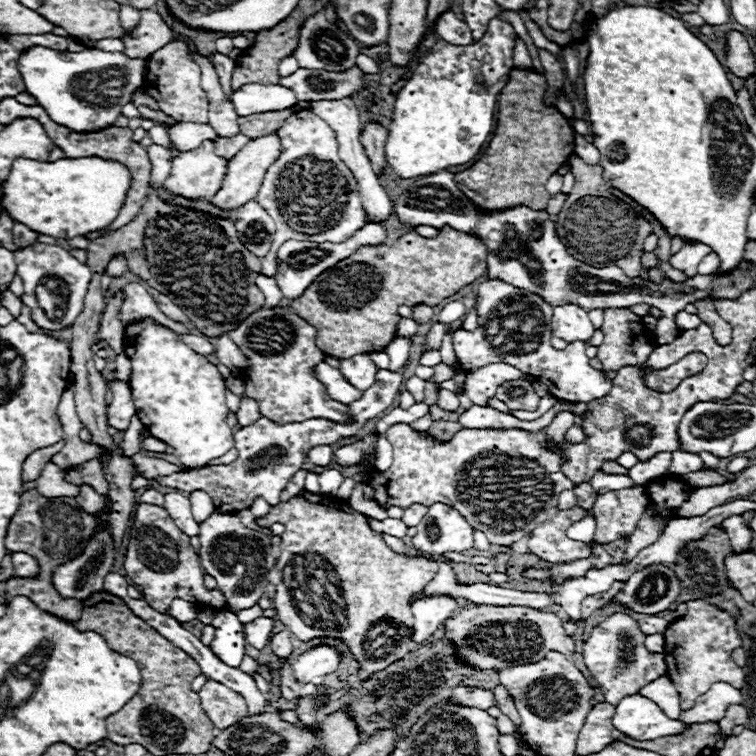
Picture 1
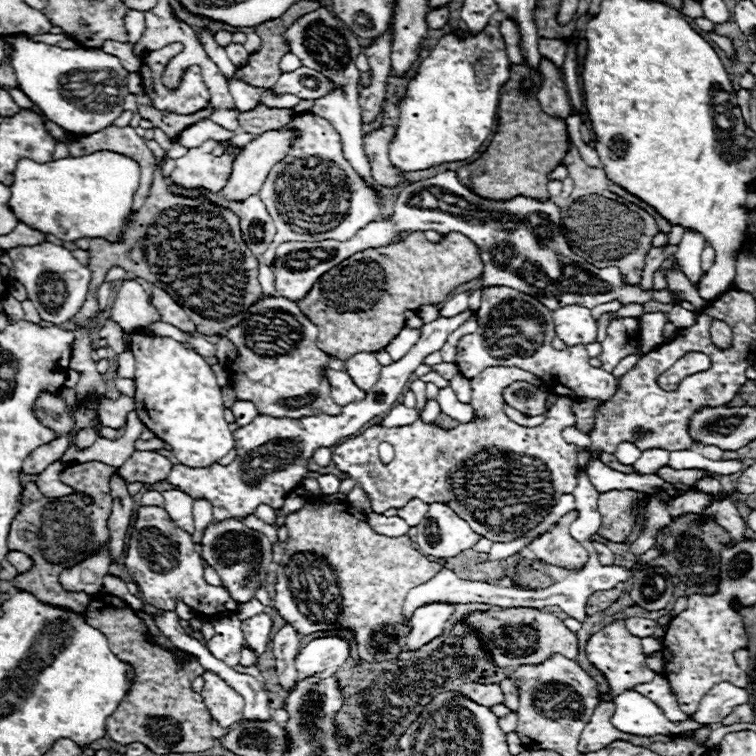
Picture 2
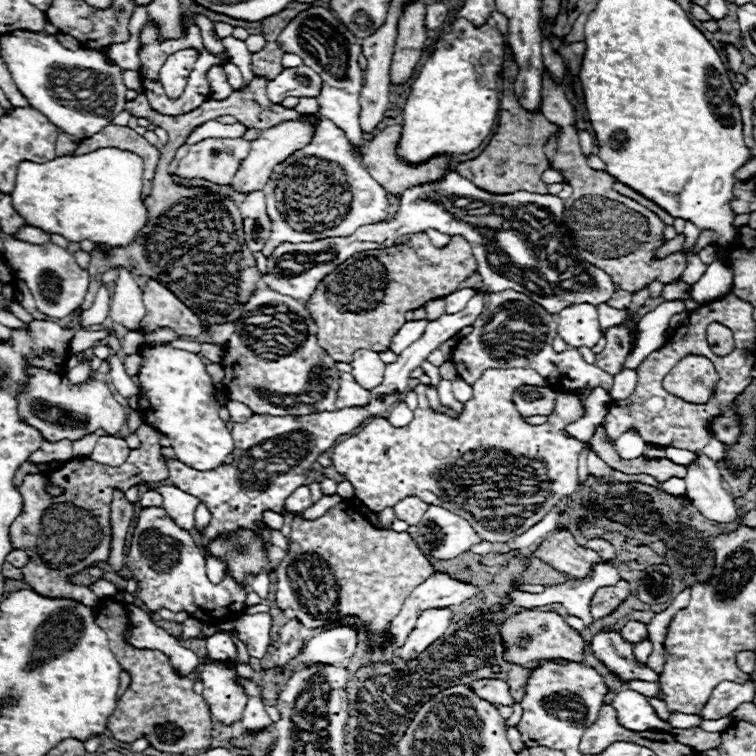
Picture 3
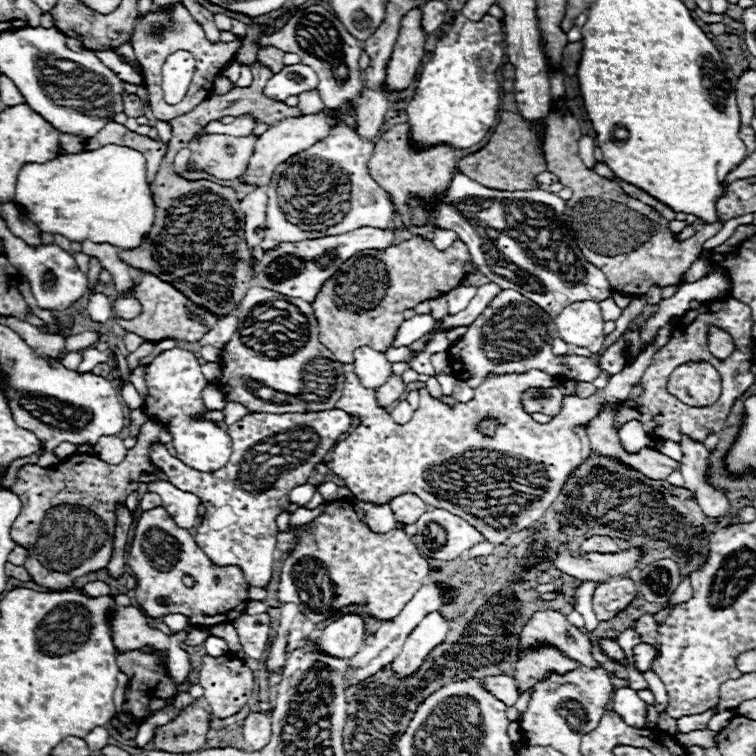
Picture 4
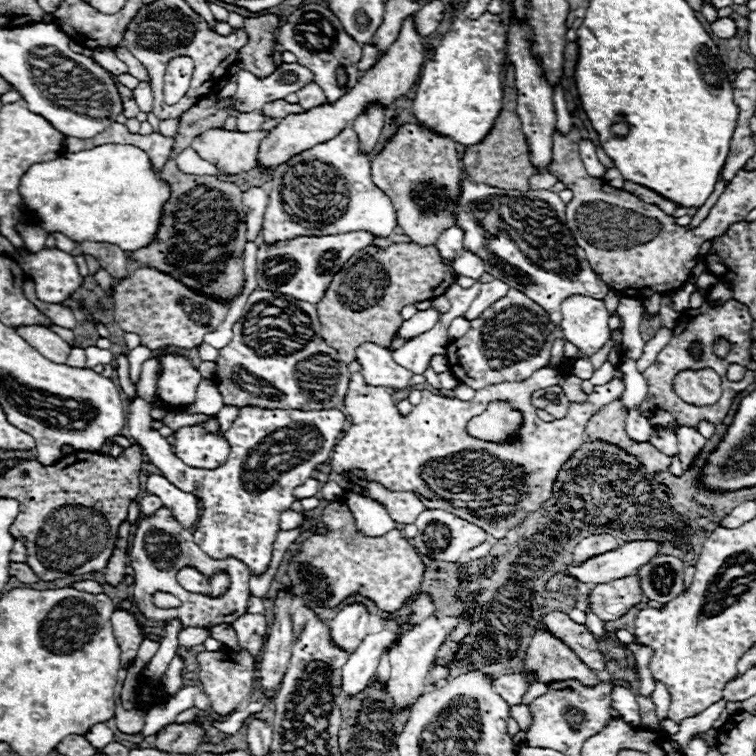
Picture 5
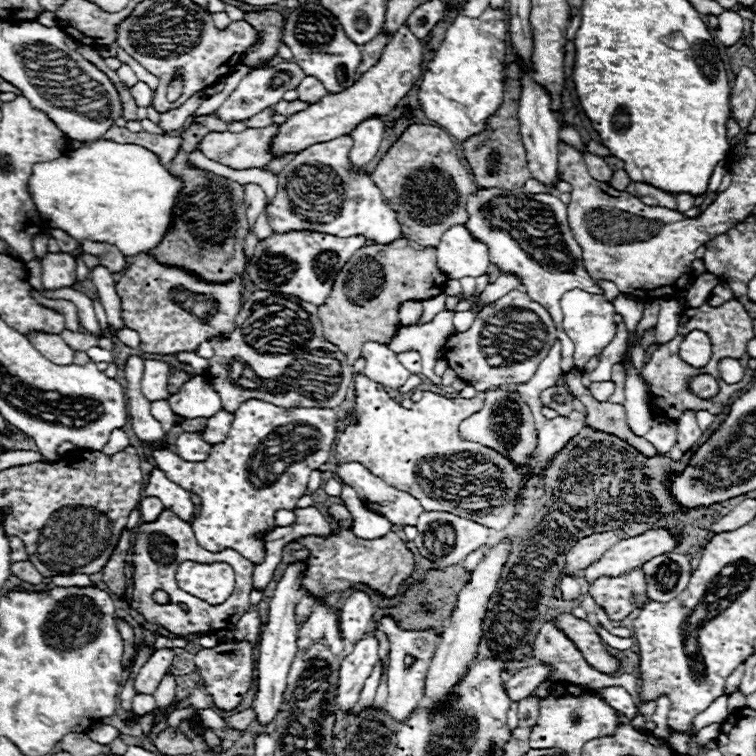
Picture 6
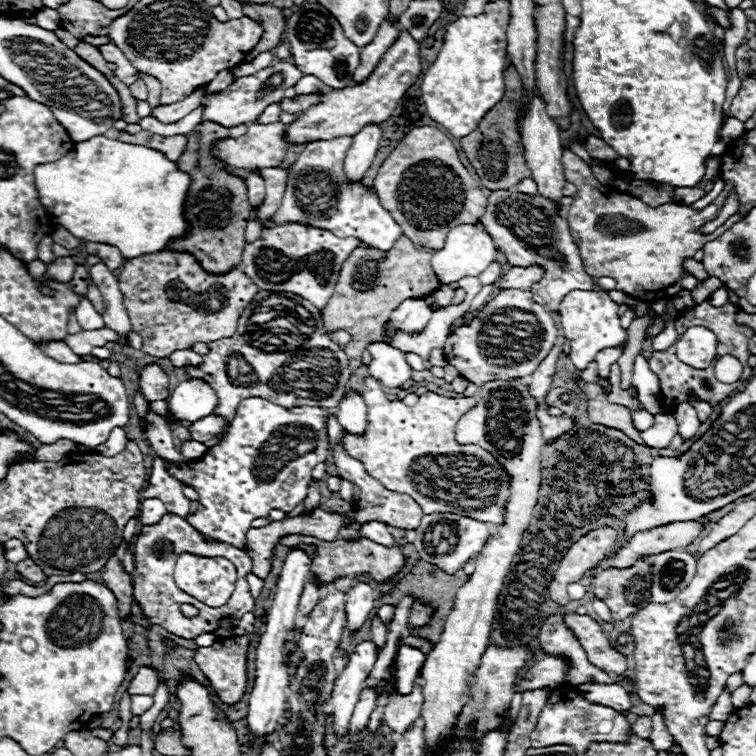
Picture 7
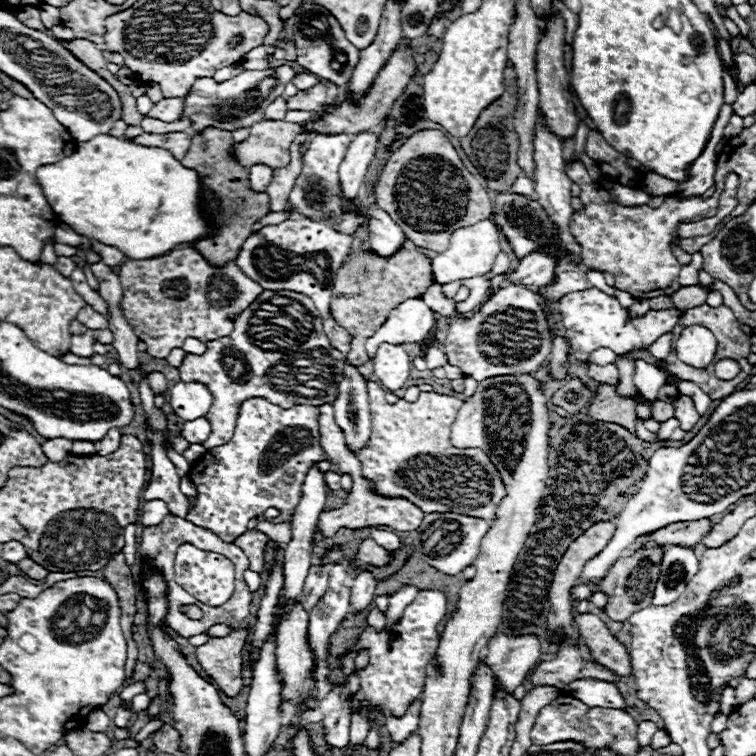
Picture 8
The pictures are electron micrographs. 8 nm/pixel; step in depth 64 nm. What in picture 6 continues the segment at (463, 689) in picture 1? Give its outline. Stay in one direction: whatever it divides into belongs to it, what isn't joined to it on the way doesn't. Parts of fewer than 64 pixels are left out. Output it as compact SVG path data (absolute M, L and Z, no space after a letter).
M534 664L530 668L522 668L520 672L512 674L506 682L504 682L504 690L508 694L508 698L512 702L520 702L522 698L526 698L528 694L532 694L532 690L544 682L548 676L548 668L544 664Z

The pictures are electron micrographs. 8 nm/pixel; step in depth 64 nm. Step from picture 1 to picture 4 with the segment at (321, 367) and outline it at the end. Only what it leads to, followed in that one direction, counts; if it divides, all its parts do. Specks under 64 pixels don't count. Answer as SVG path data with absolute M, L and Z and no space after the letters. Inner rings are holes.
M666 326L660 330L656 344L646 348L632 366L626 366L622 372L614 374L604 390L598 390L590 398L578 398L578 396L564 396L562 410L558 416L554 416L548 424L538 424L532 420L530 414L524 412L520 398L526 388L550 388L558 386L558 380L552 376L540 372L540 370L530 370L524 374L490 374L476 390L474 398L470 402L458 402L454 408L446 406L440 400L432 400L430 394L420 388L420 408L414 412L412 420L408 424L394 424L390 414L384 408L378 408L374 392L370 388L364 388L358 380L356 374L346 374L344 390L338 400L338 408L346 412L354 412L358 416L358 426L350 432L348 438L338 442L334 450L330 452L332 462L328 464L334 474L344 478L346 486L352 490L354 498L362 502L372 502L372 504L390 504L396 496L402 494L416 494L422 500L426 500L428 506L434 508L446 508L448 512L454 512L456 516L462 516L468 524L478 528L478 532L492 544L502 544L506 542L508 534L520 532L528 528L530 524L538 522L544 512L554 504L558 494L562 492L568 476L580 466L580 440L572 432L574 426L586 424L600 412L600 402L622 402L630 396L632 386L642 378L644 370L648 368L652 360L652 352L656 352L660 346L668 344L672 336L672 326ZM482 418L496 418L500 422L496 436L484 436L476 430Z

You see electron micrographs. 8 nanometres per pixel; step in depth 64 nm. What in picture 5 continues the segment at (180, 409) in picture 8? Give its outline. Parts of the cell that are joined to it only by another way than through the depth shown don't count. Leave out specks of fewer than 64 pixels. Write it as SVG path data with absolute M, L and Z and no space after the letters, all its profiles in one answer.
M202 380L196 390L196 402L190 408L186 408L184 412L216 416L222 406L224 406L224 400L222 400L222 394L218 392L216 384L212 380Z

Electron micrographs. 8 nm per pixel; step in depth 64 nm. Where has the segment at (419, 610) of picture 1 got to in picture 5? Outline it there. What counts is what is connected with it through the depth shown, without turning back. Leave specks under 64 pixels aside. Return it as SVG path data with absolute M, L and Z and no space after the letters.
M428 616L426 620L422 620L418 626L414 626L410 632L406 632L400 640L400 644L390 652L390 682L388 682L388 692L394 698L394 704L404 708L410 702L414 702L418 696L422 696L426 692L426 674L428 674L428 666L432 664L438 648L444 644L446 640L446 628L438 622L436 616Z

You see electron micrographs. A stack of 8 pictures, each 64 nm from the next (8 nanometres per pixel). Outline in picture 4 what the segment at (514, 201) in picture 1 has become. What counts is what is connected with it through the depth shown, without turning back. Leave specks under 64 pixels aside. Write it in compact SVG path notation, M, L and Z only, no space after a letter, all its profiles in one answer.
M504 64L504 80L502 80L502 104L500 118L490 136L490 142L476 154L466 156L458 162L458 172L466 174L478 184L484 184L492 190L534 190L540 188L534 180L540 172L546 170L546 160L540 152L540 146L546 136L546 122L528 122L520 116L520 110L514 100L514 68Z

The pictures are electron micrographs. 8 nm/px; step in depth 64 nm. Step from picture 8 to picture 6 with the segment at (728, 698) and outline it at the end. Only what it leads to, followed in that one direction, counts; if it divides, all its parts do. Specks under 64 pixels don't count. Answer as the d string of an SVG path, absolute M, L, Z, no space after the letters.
M720 696L718 700L714 700L714 704L710 704L710 708L706 708L702 714L698 714L694 720L692 720L692 728L696 732L700 732L704 726L710 726L714 722L724 722L726 716L728 716L728 696Z

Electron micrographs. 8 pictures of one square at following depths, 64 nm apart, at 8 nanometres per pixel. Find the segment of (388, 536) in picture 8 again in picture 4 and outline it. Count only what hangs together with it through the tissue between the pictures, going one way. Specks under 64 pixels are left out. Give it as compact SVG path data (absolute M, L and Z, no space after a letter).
M352 500L352 506L362 522L366 522L374 532L390 532L396 528L390 506L374 506L362 500Z

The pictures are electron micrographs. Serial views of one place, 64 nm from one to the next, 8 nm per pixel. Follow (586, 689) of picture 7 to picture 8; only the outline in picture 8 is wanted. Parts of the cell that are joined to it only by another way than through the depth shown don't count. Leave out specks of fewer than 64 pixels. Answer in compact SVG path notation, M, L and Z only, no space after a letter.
M574 680L566 688L574 698L582 700L586 706L594 708L626 708L626 702L614 682L604 680Z

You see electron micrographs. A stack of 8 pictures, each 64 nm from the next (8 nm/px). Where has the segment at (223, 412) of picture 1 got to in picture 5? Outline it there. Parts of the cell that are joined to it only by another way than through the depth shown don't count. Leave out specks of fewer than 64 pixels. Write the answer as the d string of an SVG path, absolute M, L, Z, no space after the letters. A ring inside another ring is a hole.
M164 354L158 360L162 364L158 378L158 400L162 406L176 410L192 404L202 380L194 362L182 354ZM184 426L174 432L174 454L192 468L212 470L228 460L230 444L202 426Z

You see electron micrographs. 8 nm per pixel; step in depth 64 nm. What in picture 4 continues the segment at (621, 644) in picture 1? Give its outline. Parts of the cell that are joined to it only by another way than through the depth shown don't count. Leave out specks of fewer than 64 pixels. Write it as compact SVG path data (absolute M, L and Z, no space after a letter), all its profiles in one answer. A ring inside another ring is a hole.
M602 638L602 640L598 642L598 646L600 646L600 650L602 650L608 658L612 658L612 660L628 666L628 658L626 658L624 650L618 646L618 642L616 642L614 638ZM652 670L642 672L642 676L644 676L644 680L650 684L650 688L652 688L652 693L655 698L654 706L657 708L659 713L664 712L668 705L668 693L666 688L664 688L664 684L660 682L660 678L658 678Z

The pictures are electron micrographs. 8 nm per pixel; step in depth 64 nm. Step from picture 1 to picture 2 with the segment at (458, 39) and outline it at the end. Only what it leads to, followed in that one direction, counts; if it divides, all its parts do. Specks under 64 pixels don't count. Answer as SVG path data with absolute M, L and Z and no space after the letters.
M438 8L438 10L432 10L428 12L428 28L432 30L438 30L438 28L444 28L450 20L450 10L448 8Z

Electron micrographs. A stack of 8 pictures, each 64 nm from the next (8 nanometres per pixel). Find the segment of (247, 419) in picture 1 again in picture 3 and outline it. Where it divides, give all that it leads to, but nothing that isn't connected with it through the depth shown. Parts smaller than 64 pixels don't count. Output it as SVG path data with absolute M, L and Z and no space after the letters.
M228 402L226 404L226 408L230 410L230 418L232 418L232 422L246 422L254 412L246 406L246 404L242 404L242 402Z

